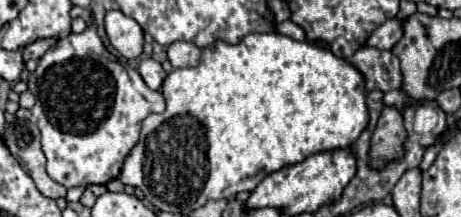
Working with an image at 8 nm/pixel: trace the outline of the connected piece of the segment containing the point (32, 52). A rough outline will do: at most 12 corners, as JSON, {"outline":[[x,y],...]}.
{"outline":[[35,40],[23,48],[25,60],[39,60],[53,44],[51,40]]}

